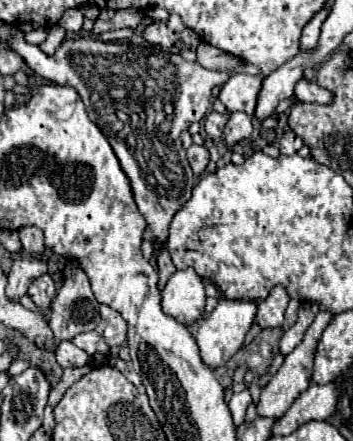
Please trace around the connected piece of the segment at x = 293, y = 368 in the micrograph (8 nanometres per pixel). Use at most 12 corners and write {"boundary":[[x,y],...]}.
{"boundary":[[319,311],[303,341],[263,387],[257,415],[281,417],[309,389],[319,339],[333,319]]}

